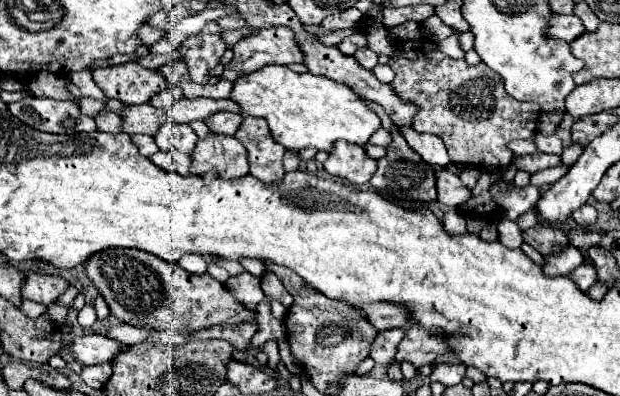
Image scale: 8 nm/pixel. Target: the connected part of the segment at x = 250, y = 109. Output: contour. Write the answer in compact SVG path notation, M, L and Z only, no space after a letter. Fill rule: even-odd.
M265 66L237 78L231 98L239 102L245 114L265 118L271 136L287 150L299 152L303 148L315 148L331 152L337 140L365 146L381 128L379 116L357 96L351 86L331 78L313 76L311 72L297 74L285 66Z

